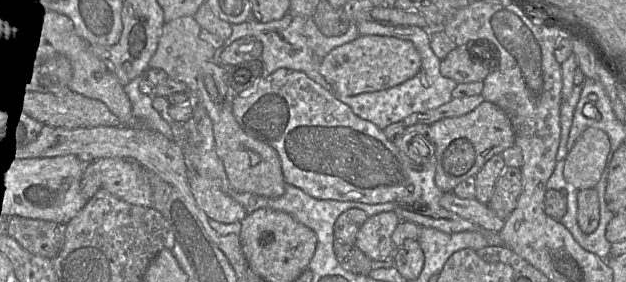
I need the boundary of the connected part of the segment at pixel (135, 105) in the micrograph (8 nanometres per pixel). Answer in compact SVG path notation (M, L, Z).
M146 72L134 78L124 86L124 92L128 96L132 106L133 116L143 127L160 132L169 140L173 140L173 132L170 125L152 106L153 96L143 94L139 90L140 82L146 78Z

